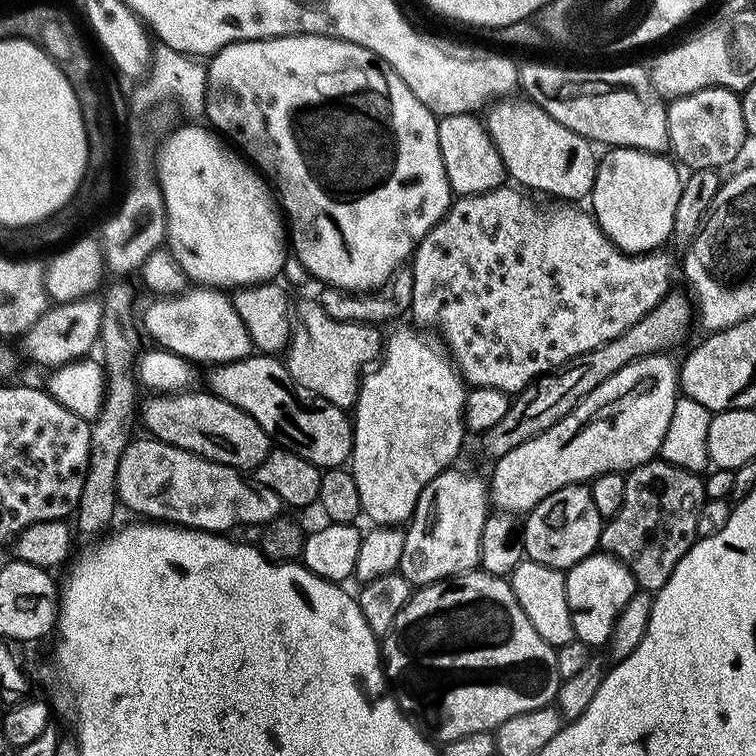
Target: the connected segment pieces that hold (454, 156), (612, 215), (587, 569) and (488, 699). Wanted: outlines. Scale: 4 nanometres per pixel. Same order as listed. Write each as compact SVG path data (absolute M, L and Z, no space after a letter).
M463 112L437 119L438 150L442 150L442 166L446 166L446 178L457 197L477 196L501 187L505 183L504 163L490 138L488 129L479 115Z
M617 147L605 152L608 153L605 156L603 153L599 157L596 181L590 195L590 203L592 202L590 211L596 218L596 224L607 234L613 244L618 245L626 253L643 254L663 249L672 235L674 214L678 207L682 185L681 169L667 155L659 152L643 152L637 148Z
M597 550L567 569L564 581L566 602L570 606L570 618L574 622L576 639L589 646L607 645L623 608L638 591L630 570L626 570L626 566L618 562L618 558Z
M483 570L464 572L446 580L417 587L406 602L406 606L402 606L402 610L398 610L398 618L394 618L394 626L390 626L387 636L383 637L382 663L391 695L396 697L396 702L404 711L404 715L415 721L425 733L430 734L433 741L439 742L441 745L449 744L454 738L462 738L462 734L492 732L502 722L506 722L506 718L514 718L514 714L526 714L526 710L549 707L555 701L561 682L556 649L551 648L539 636L538 630L534 630L530 618L526 618L522 606L518 606L518 598L514 598L511 583L503 576L491 576L489 572Z

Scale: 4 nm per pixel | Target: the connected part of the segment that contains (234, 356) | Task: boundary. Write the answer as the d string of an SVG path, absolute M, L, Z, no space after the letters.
M192 286L187 290L180 292L176 296L156 296L152 298L152 301L144 308L144 322L142 321L143 331L146 333L147 339L148 336L155 342L159 347L163 348L166 352L173 352L179 356L184 356L188 360L195 362L197 365L204 364L203 366L215 366L217 364L225 364L226 362L234 362L235 360L241 360L246 358L253 351L254 345L250 334L246 330L246 326L242 322L242 318L238 318L238 310L234 310L231 299L221 289L218 288L209 288L207 286Z

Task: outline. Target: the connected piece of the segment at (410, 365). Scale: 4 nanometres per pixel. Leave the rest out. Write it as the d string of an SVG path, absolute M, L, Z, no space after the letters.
M419 327L396 328L392 333L387 333L386 339L382 344L382 359L375 365L372 373L361 379L360 393L356 395L354 405L354 415L352 422L352 455L350 457L350 471L354 478L354 483L358 485L358 498L362 498L361 513L365 517L372 519L371 523L376 526L404 526L407 525L415 512L418 503L418 496L422 490L426 489L427 484L440 472L451 469L457 462L456 455L460 452L460 447L464 444L466 429L464 426L464 398L466 395L466 385L460 379L459 372L456 371L455 364L452 363L447 351L439 343L431 344L427 340L425 333Z

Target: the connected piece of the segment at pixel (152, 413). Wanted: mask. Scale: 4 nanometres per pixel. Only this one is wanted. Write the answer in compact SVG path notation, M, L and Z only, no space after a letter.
M189 390L171 394L152 394L139 409L138 416L144 419L144 428L153 440L161 440L170 446L190 450L207 460L222 462L231 468L255 470L270 451L270 438L250 414L230 406L222 398L207 390Z

